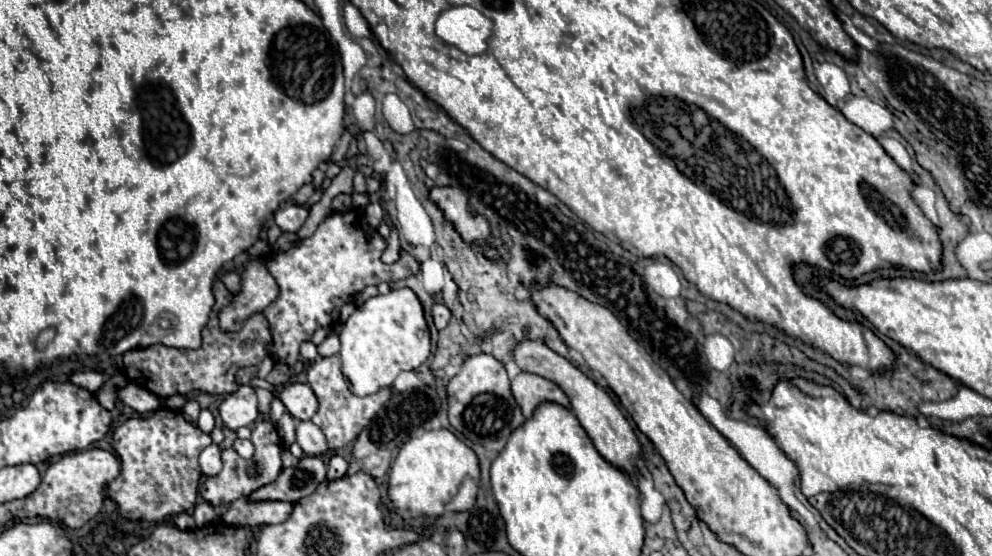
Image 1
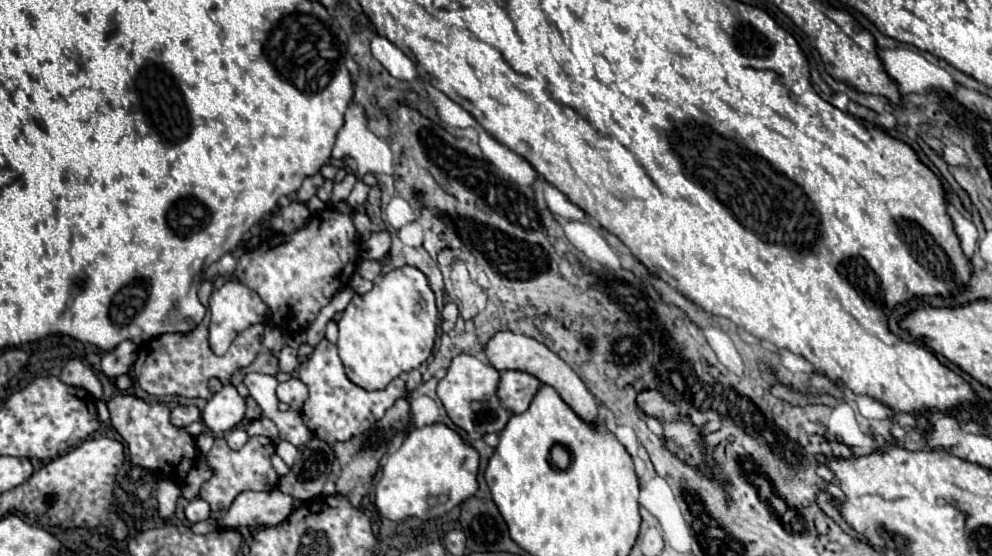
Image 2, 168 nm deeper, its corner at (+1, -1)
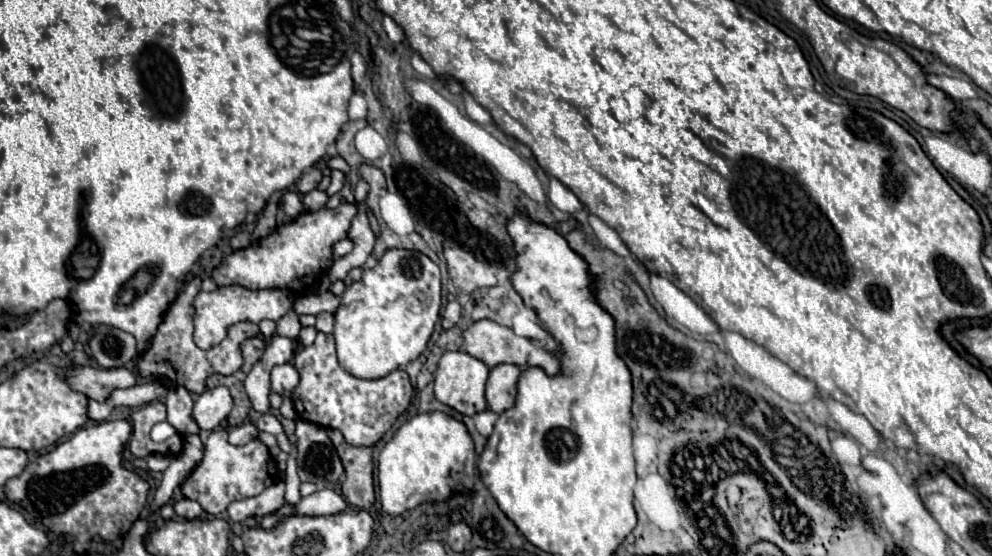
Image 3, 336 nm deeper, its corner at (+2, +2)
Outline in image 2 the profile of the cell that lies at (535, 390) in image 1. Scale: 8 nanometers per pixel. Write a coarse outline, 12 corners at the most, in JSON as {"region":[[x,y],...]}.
{"region":[[523,371],[501,373],[499,401],[523,413],[541,383]]}

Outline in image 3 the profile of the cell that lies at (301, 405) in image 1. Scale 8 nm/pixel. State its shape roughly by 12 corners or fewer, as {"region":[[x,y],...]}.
{"region":[[292,364],[272,368],[272,390],[292,396],[300,376]]}

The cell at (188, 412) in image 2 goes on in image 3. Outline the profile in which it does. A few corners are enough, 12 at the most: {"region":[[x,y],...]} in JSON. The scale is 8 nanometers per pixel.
{"region":[[182,386],[166,394],[166,420],[180,434],[196,434],[192,396]]}

